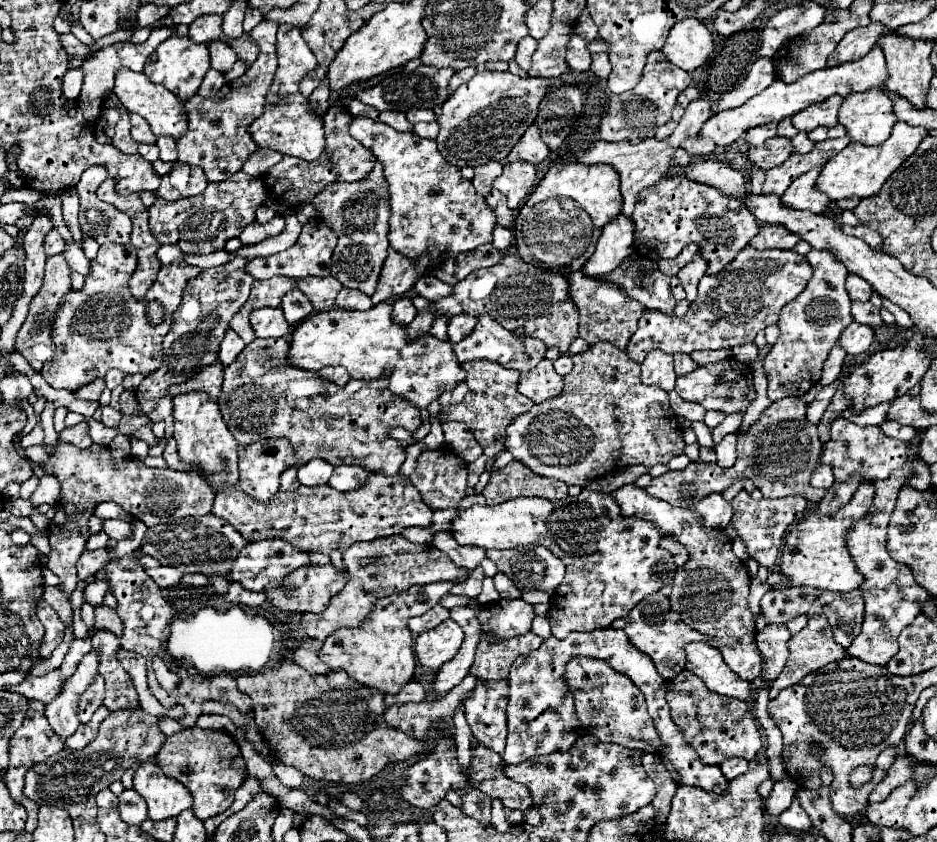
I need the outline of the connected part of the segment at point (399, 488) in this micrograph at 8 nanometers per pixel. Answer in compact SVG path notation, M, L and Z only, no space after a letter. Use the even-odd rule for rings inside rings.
M374 473L370 485L352 491L336 491L330 485L304 487L296 491L278 491L270 501L254 501L240 489L218 493L212 513L230 523L246 541L260 541L280 537L294 549L304 553L330 555L332 551L348 551L358 541L370 541L378 537L398 535L406 527L432 529L432 511L420 499L420 493L410 487L410 481L402 475L382 477Z

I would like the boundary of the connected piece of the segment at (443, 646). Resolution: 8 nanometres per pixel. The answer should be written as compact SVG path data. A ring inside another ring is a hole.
M446 619L438 627L420 633L416 637L414 651L424 667L436 671L458 653L462 639L464 633L460 625L452 619Z

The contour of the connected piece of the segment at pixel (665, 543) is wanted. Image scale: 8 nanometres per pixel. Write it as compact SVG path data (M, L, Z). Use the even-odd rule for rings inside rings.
M664 537L662 541L660 541L660 547L664 547L664 549L668 549L672 555L674 555L674 563L678 565L678 567L682 567L686 561L688 561L688 549L678 541L674 541L674 539L670 539L670 537Z

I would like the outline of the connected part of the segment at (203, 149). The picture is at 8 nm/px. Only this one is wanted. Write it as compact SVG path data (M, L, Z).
M270 19L260 21L250 31L250 37L256 41L256 45L260 49L258 59L252 63L252 67L246 69L246 73L242 77L226 83L214 97L202 99L200 95L194 95L186 101L188 131L184 137L176 139L178 161L202 167L208 181L228 179L230 175L240 171L244 161L258 149L252 135L248 133L248 127L254 119L258 119L264 113L266 93L272 85L274 73L278 67L276 33L278 33L278 23L274 23Z

